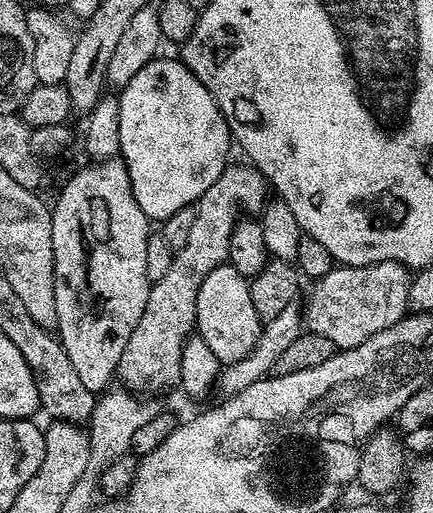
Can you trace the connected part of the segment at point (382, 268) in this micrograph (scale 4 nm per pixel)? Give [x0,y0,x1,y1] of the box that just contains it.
[305,262,412,350]

